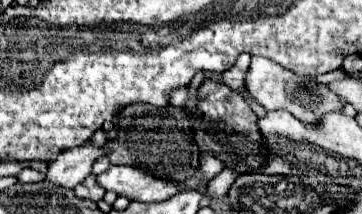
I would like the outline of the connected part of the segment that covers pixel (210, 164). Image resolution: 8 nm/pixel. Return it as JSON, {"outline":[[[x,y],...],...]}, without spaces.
{"outline":[[[205,154],[201,158],[201,172],[205,174],[207,180],[211,180],[213,176],[217,176],[221,170],[223,170],[223,162],[217,160],[213,154]]]}

